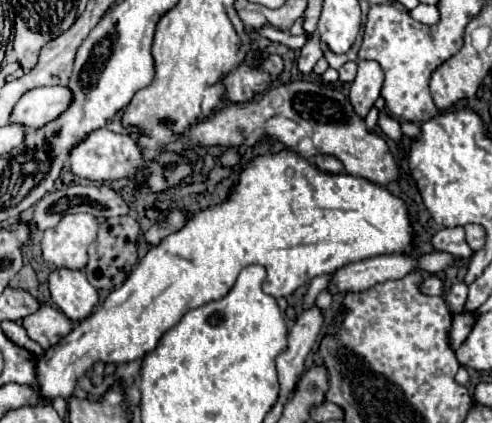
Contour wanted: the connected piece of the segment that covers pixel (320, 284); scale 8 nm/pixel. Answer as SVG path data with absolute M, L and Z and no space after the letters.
M323 274L323 276L313 278L313 280L311 280L311 284L309 284L309 290L307 290L307 296L305 296L305 300L303 300L303 306L305 306L305 308L309 308L309 306L315 302L317 294L319 294L321 290L325 290L329 282L331 282L331 274Z

